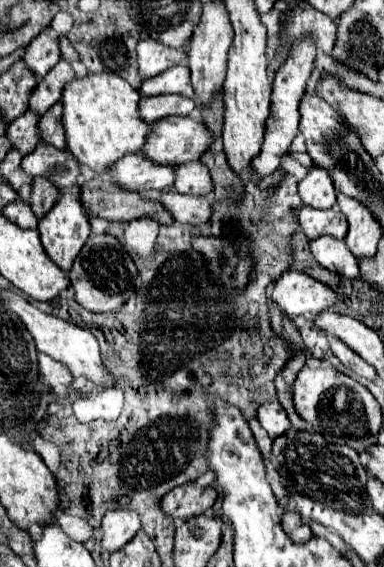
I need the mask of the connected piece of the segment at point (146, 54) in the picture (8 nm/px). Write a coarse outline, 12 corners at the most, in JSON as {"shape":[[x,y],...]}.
{"shape":[[153,39],[137,45],[139,77],[151,79],[177,65],[185,49],[169,49]]}

